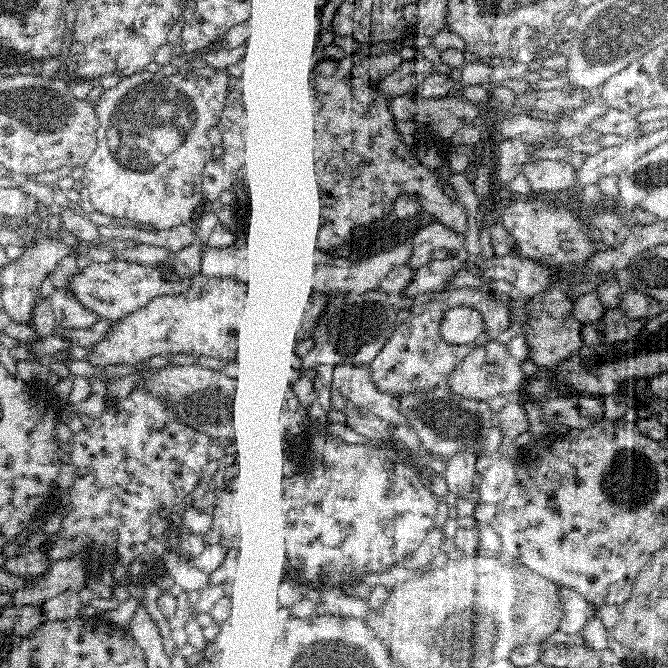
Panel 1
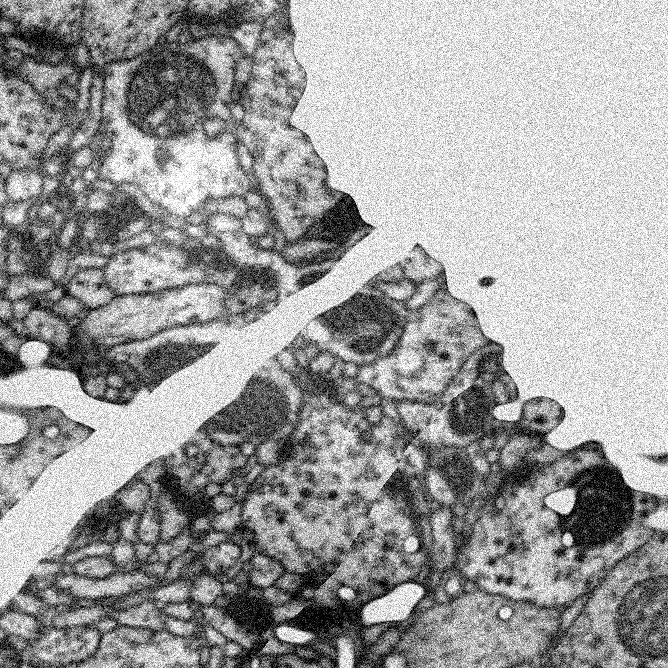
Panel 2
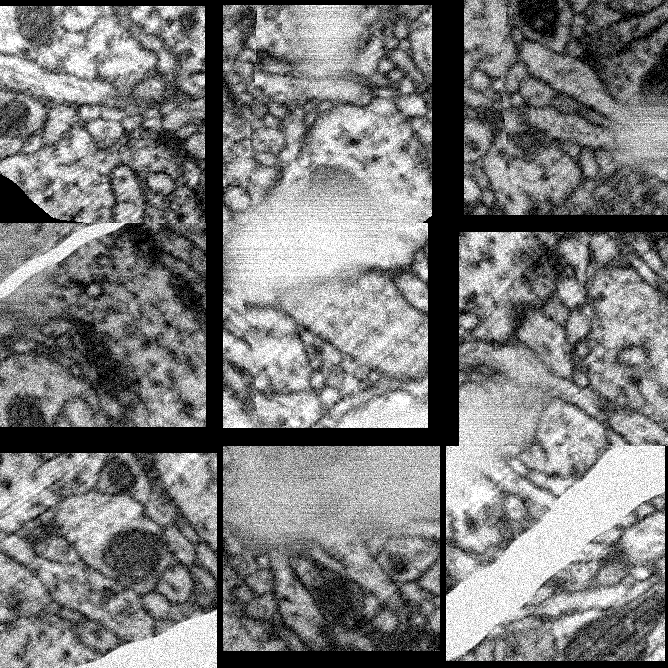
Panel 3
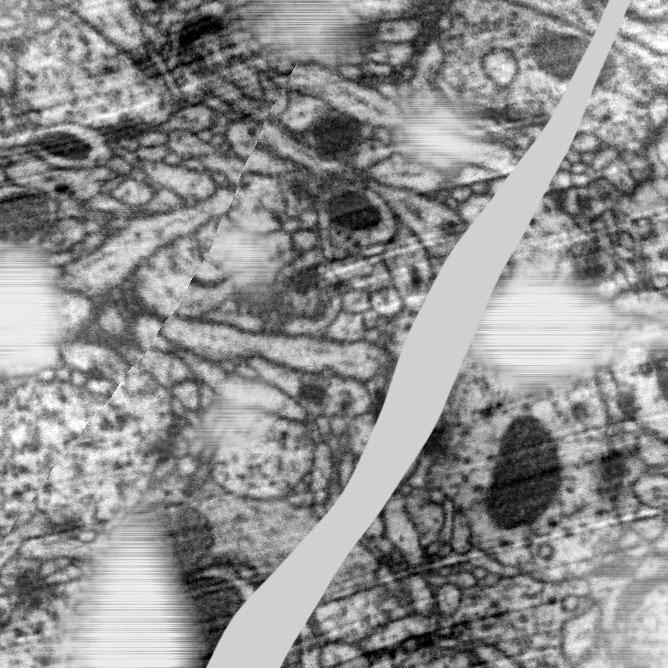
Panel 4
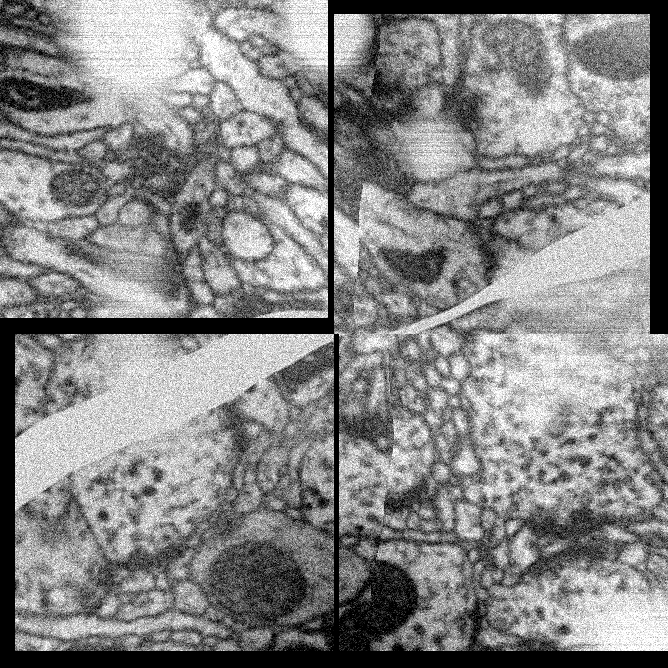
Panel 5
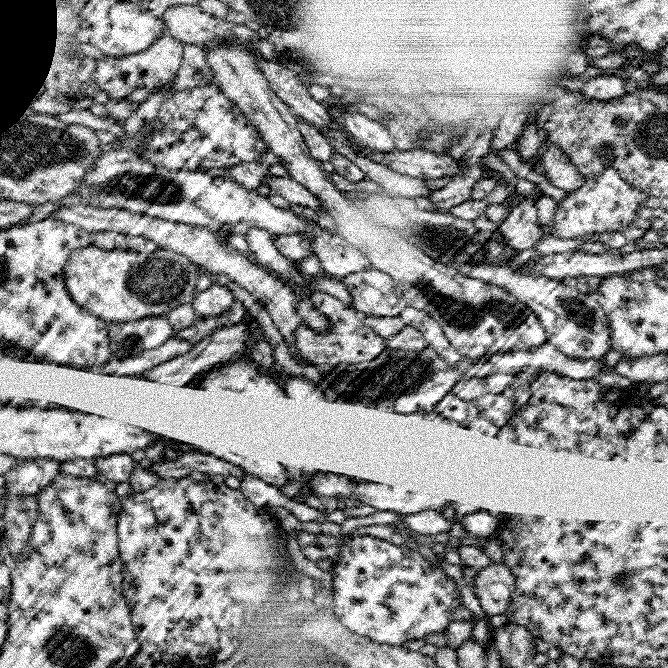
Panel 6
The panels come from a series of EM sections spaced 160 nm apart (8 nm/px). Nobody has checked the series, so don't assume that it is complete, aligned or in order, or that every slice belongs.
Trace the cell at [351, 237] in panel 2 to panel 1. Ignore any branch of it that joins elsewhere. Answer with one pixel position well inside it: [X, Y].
[437, 236]

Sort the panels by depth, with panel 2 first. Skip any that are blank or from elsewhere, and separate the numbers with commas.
2, 1, 5, 6, 4, 3

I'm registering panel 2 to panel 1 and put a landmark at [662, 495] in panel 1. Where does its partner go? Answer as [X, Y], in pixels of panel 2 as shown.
[626, 519]

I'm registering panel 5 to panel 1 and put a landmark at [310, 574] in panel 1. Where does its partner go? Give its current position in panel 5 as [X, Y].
[410, 497]

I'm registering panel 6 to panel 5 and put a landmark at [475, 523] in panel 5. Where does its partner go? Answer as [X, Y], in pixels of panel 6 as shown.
[528, 660]

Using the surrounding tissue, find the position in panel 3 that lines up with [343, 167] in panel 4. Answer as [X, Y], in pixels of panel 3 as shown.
[363, 580]

